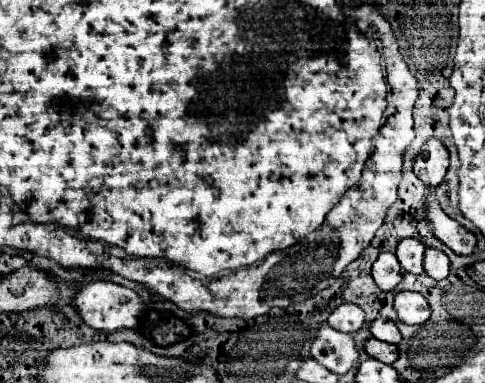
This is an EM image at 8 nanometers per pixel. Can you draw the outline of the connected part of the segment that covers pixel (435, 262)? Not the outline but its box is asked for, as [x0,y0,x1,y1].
[423,247,449,279]

